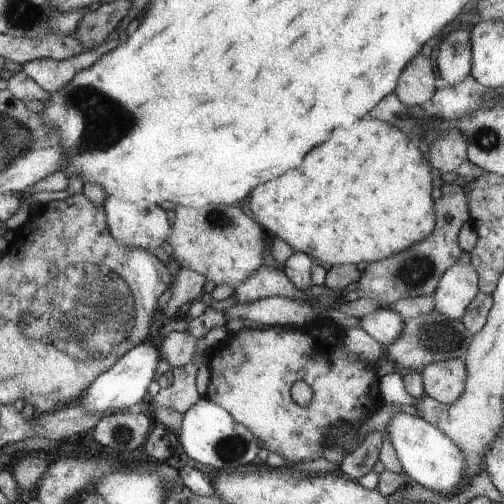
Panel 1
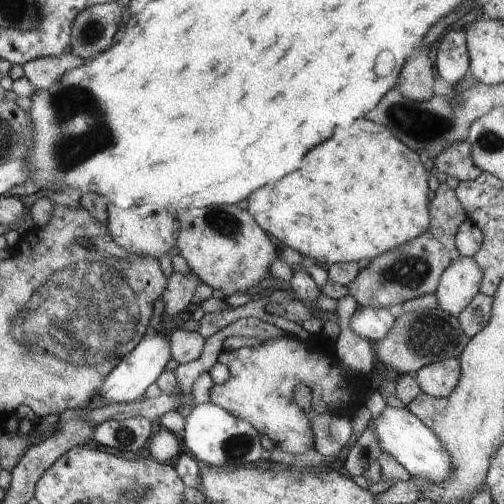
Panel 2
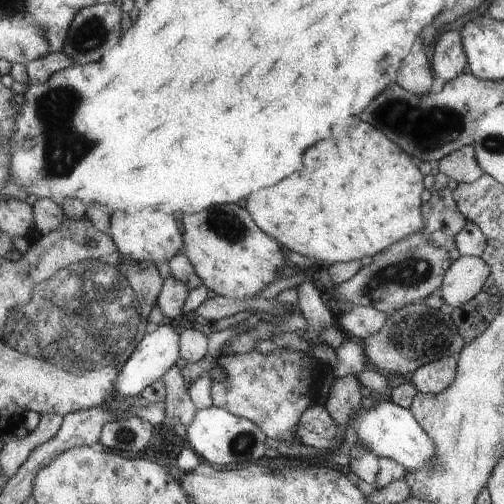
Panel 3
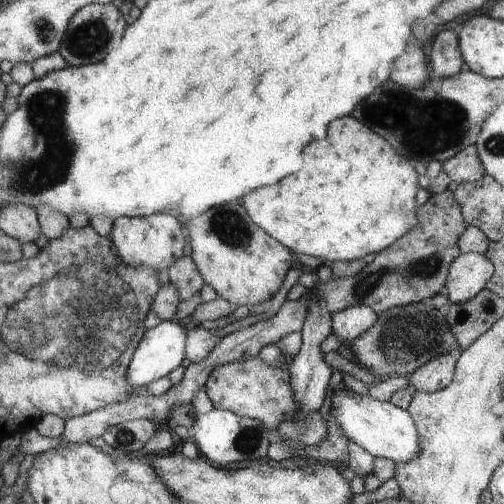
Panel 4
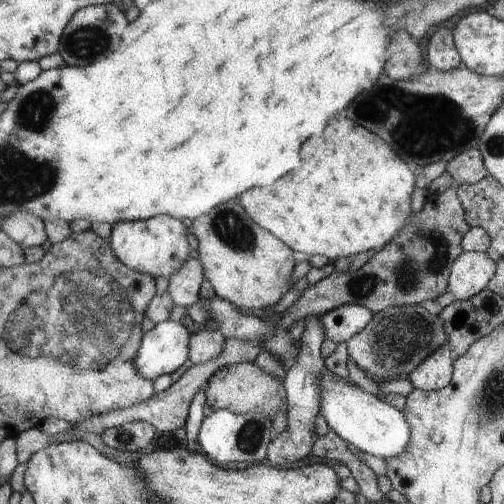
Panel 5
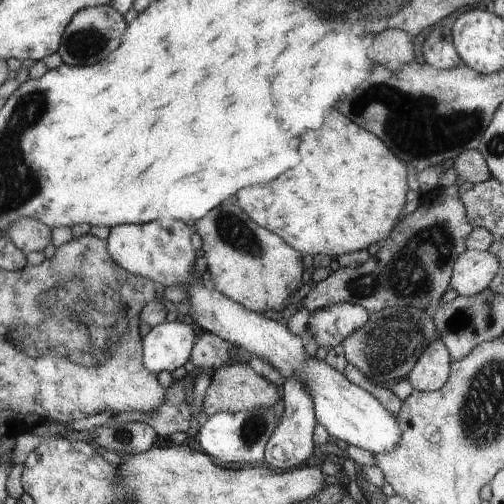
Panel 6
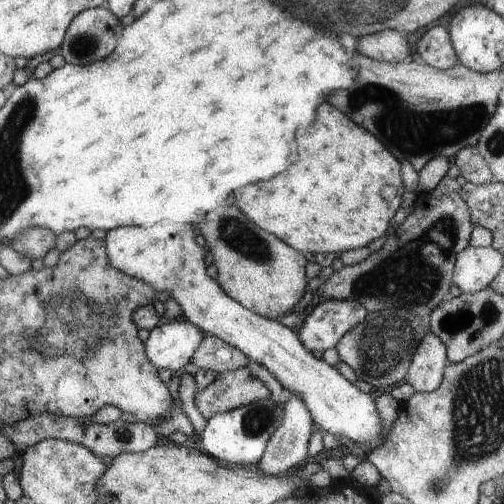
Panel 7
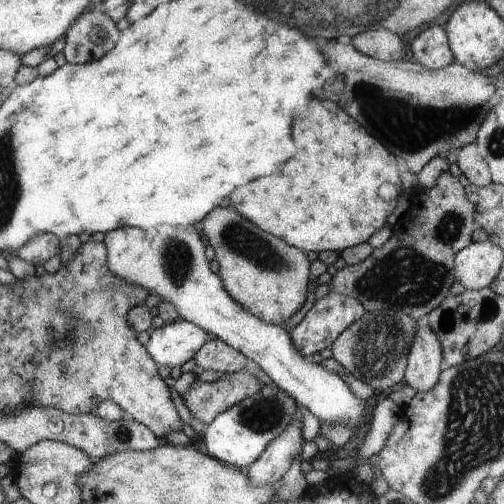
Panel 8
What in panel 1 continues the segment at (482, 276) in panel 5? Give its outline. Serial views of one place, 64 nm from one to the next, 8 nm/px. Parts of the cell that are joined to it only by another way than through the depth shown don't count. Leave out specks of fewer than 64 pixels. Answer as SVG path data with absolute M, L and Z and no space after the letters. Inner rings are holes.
M453 264L443 272L431 294L435 302L433 310L451 322L459 322L473 296L479 292L477 282L477 270L471 264Z

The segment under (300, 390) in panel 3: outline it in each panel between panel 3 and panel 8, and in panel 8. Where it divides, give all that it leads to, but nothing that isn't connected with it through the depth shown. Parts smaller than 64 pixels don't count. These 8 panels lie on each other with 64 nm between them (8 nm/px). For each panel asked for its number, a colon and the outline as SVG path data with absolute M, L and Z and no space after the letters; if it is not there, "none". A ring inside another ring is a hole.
4: M281 354L281 366L269 366L259 358L261 356L217 366L215 370L211 370L205 382L205 390L215 410L227 410L241 418L259 420L267 426L267 430L277 432L283 422L293 422L301 408L293 398L293 376L289 374L289 366L293 364L295 356Z
5: M241 362L227 368L219 368L205 384L205 404L215 410L229 410L235 416L241 414L261 414L267 420L273 420L275 414L287 412L287 394L281 378L273 378L263 372L255 362Z
6: M235 362L225 368L213 370L211 382L207 386L205 398L203 398L203 412L211 418L217 412L249 412L249 410L271 410L279 400L283 400L283 392L277 392L277 386L255 374L247 362Z
7: M247 366L233 372L217 374L205 390L195 390L195 406L205 420L213 418L215 414L261 402L265 398L271 398L271 392L263 386L263 382L251 376Z
8: M241 370L235 374L221 374L219 380L209 384L201 384L195 378L191 390L181 398L191 416L207 426L209 422L213 422L213 418L217 418L217 414L223 414L245 398L261 394L261 388L263 384L253 374Z

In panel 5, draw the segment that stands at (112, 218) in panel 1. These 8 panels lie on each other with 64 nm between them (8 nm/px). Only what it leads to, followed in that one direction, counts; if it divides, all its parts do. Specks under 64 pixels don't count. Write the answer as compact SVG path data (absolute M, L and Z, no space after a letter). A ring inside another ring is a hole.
M157 216L143 222L117 222L111 226L111 234L107 242L113 248L113 254L131 270L137 270L141 274L149 274L153 278L157 276L171 276L175 268L187 258L187 232L181 220L175 220L171 216Z

